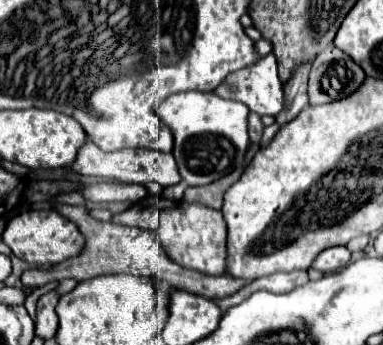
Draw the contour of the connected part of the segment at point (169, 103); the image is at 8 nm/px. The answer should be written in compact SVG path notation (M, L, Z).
M183 91L167 97L157 107L157 115L173 131L175 137L173 155L181 175L181 183L175 183L173 187L165 187L163 195L167 199L179 201L187 187L209 185L221 179L223 175L229 175L239 165L243 165L247 149L251 145L247 135L247 117L249 117L247 105L233 99L223 99L215 93Z

